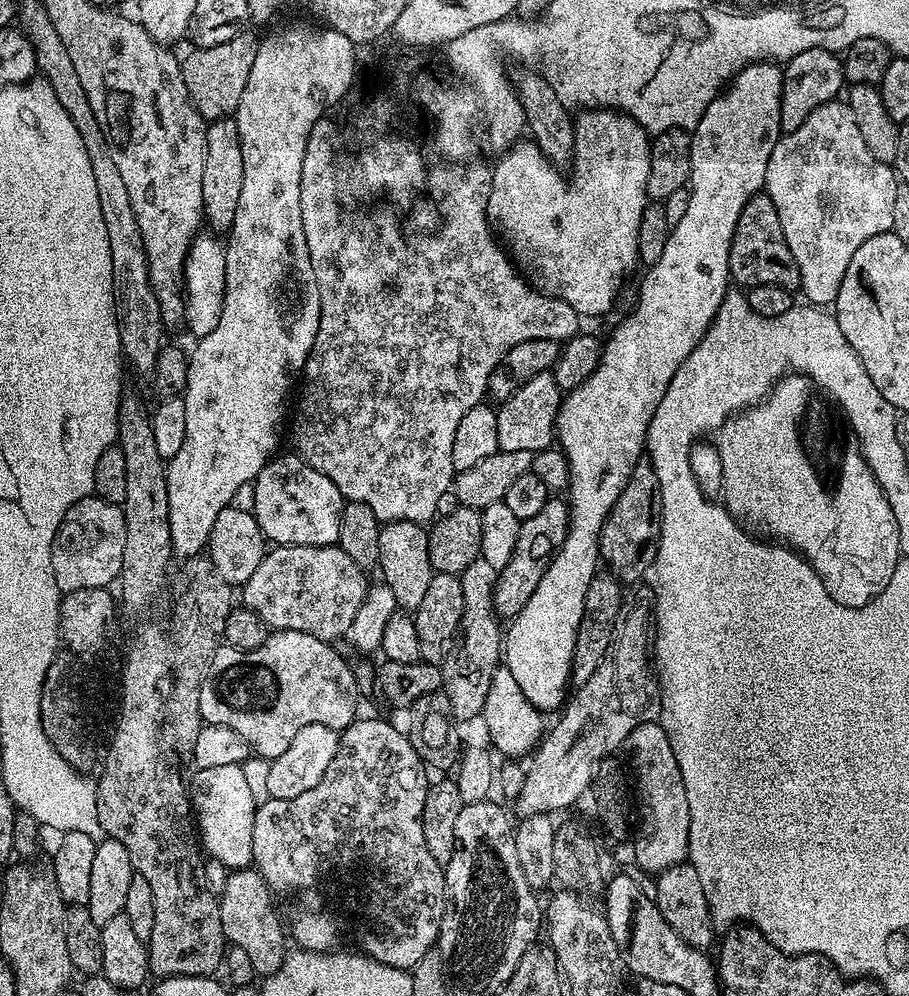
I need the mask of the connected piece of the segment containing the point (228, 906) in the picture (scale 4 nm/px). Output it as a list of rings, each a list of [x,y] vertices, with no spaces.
[[[250,866],[233,869],[227,876],[229,877],[224,884],[224,890],[218,898],[224,939],[249,955],[257,977],[269,976],[282,966],[288,953],[286,928],[285,925],[283,928],[274,908],[271,888],[261,878],[260,872]]]

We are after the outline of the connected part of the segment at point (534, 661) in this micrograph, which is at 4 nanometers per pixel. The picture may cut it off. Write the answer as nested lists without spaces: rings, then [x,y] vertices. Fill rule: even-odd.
[[[779,63],[747,64],[737,76],[728,81],[720,95],[712,99],[710,106],[706,106],[702,118],[690,132],[692,178],[687,185],[686,214],[678,223],[671,225],[666,238],[666,250],[662,250],[662,258],[658,258],[658,262],[654,262],[645,271],[648,273],[640,284],[640,293],[636,296],[632,313],[609,334],[608,340],[606,336],[603,341],[600,361],[594,374],[590,374],[590,378],[586,378],[582,386],[567,393],[560,401],[556,419],[556,440],[569,464],[569,484],[566,491],[568,533],[559,548],[553,552],[552,561],[546,566],[546,574],[542,574],[542,582],[538,582],[538,590],[530,594],[530,602],[526,602],[526,606],[522,606],[522,610],[518,610],[518,614],[507,625],[506,635],[502,640],[503,663],[510,670],[510,674],[514,674],[514,682],[518,682],[522,694],[526,694],[526,698],[540,709],[541,713],[548,714],[551,708],[559,709],[569,695],[575,638],[582,619],[586,590],[602,564],[602,526],[614,502],[618,502],[622,486],[626,486],[634,466],[643,457],[644,449],[640,445],[642,434],[654,418],[654,410],[658,410],[658,402],[662,402],[662,394],[666,394],[670,378],[678,374],[678,366],[682,366],[682,362],[690,358],[698,342],[702,342],[706,330],[712,325],[722,306],[724,297],[730,291],[728,259],[734,238],[734,226],[738,226],[738,214],[742,214],[742,206],[746,206],[751,196],[763,189],[770,154],[782,135],[780,91],[783,81],[784,73]]]

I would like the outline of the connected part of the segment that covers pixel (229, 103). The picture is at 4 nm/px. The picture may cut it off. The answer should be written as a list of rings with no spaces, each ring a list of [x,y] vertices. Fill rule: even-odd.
[[[245,30],[230,38],[230,42],[222,42],[219,46],[193,47],[192,53],[183,57],[180,69],[186,90],[205,121],[222,120],[235,113],[238,102],[242,102],[242,90],[246,90],[246,78],[250,78],[254,54],[258,54],[259,45],[258,36],[252,30]]]

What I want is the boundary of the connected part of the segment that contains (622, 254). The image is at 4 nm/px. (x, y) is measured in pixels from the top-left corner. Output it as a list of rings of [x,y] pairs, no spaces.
[[[590,108],[579,113],[580,117],[577,115],[574,120],[574,127],[572,129],[572,134],[574,136],[574,144],[572,146],[572,162],[570,165],[570,171],[572,171],[572,185],[569,186],[566,181],[560,177],[561,169],[557,167],[555,164],[551,164],[545,156],[542,154],[542,150],[538,150],[538,146],[535,142],[528,138],[521,138],[516,141],[515,144],[510,148],[505,148],[503,152],[499,153],[496,165],[491,165],[490,168],[490,179],[488,182],[488,222],[489,225],[494,229],[495,235],[498,237],[499,243],[503,245],[506,249],[506,252],[509,257],[514,261],[514,264],[517,269],[523,270],[522,275],[525,280],[528,281],[532,287],[538,289],[540,292],[546,293],[548,296],[553,296],[554,298],[558,298],[562,302],[566,302],[571,306],[573,310],[575,310],[581,318],[588,318],[588,316],[600,316],[604,311],[607,310],[608,307],[611,306],[612,303],[616,300],[616,291],[620,288],[620,283],[624,280],[624,275],[627,274],[628,271],[631,270],[632,267],[637,267],[638,261],[640,259],[640,255],[638,254],[638,226],[642,222],[642,214],[644,213],[644,208],[650,202],[648,199],[648,191],[646,190],[646,182],[650,178],[650,150],[652,149],[652,140],[650,139],[650,133],[646,131],[643,126],[641,126],[638,121],[634,118],[630,118],[626,113],[621,112],[615,108]]]

